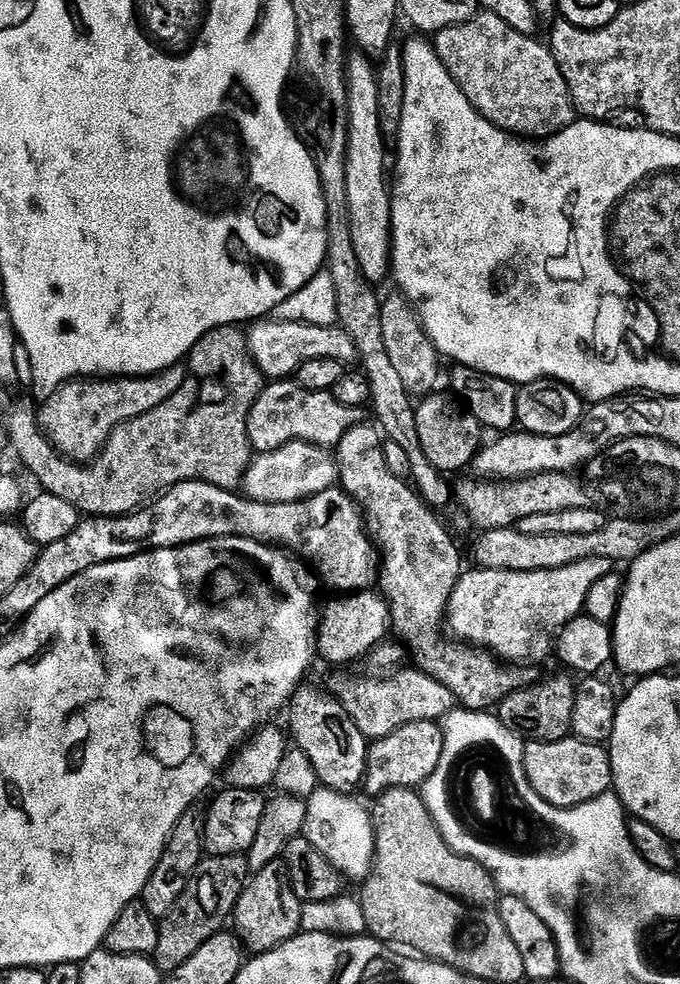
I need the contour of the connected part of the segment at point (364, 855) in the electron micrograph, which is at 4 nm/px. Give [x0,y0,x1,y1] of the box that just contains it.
[303,786,376,882]

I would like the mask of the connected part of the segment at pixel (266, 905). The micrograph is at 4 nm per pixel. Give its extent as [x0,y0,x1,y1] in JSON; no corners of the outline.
[234,863,300,954]

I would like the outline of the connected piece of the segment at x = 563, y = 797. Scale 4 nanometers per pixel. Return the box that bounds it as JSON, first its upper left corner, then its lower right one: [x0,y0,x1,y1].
[524,738,612,808]

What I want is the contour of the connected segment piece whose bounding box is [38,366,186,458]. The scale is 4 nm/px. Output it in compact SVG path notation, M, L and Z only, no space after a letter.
M183 367L167 368L151 378L81 378L64 385L49 400L39 405L38 425L44 437L59 456L99 457L110 434L118 426L162 406L183 386L186 373Z

